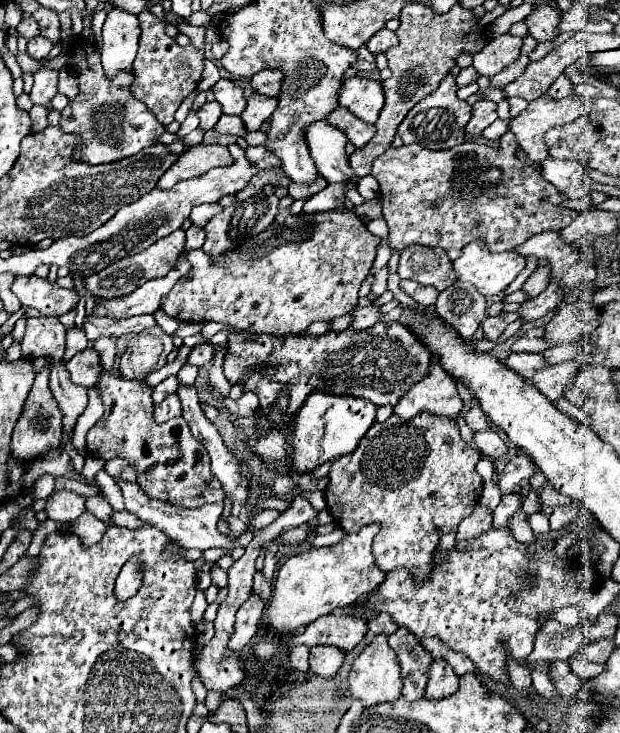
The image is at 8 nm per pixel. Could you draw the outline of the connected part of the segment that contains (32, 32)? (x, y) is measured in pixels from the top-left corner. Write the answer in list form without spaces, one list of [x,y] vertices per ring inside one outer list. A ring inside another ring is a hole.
[[[24,15],[24,19],[20,21],[20,25],[18,25],[16,29],[18,29],[20,37],[26,37],[26,39],[34,39],[34,37],[40,33],[38,23],[36,23],[34,17],[30,17],[30,15]]]

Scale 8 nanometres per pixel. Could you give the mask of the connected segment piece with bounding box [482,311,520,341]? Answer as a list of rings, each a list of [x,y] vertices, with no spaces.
[[[500,313],[496,317],[486,317],[486,321],[482,323],[482,329],[484,329],[484,335],[490,339],[490,341],[498,341],[498,337],[502,335],[502,331],[506,329],[508,323],[516,321],[520,315],[518,313]]]

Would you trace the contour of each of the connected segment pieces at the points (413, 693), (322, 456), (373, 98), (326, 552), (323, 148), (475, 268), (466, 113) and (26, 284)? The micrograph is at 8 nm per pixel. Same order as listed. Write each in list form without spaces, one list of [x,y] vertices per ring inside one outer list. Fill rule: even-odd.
[[[398,627],[390,637],[388,645],[394,649],[400,673],[402,673],[402,697],[408,701],[416,701],[424,695],[428,683],[428,669],[432,663],[432,655],[428,649],[420,645],[416,637],[406,627]]]
[[[312,393],[300,413],[296,415],[290,437],[292,469],[298,473],[310,473],[322,463],[348,455],[358,447],[358,441],[372,427],[376,417],[376,405],[354,397],[332,397],[326,393]]]
[[[366,77],[346,79],[340,89],[338,105],[348,109],[352,115],[362,119],[364,123],[376,123],[378,113],[384,105],[382,83],[366,79]]]
[[[364,525],[358,533],[346,535],[340,543],[330,547],[312,547],[304,553],[290,557],[278,571],[272,597],[268,603],[268,617],[274,629],[294,631],[306,627],[322,615],[330,615],[334,609],[348,607],[360,597],[366,597],[384,581],[386,573],[376,567],[372,557],[372,539],[380,531],[380,525]]]
[[[326,121],[308,127],[308,149],[316,169],[326,181],[358,183],[356,173],[348,165],[348,155],[344,153],[346,143],[346,135]]]
[[[484,241],[468,243],[462,257],[452,263],[458,279],[472,283],[484,297],[502,293],[524,269],[524,265],[526,259],[516,251],[492,253]]]
[[[446,75],[434,93],[430,93],[412,111],[408,111],[406,119],[398,127],[398,135],[402,137],[404,145],[418,143],[426,149],[450,149],[450,147],[456,147],[456,145],[466,141],[464,127],[472,117],[472,107],[466,101],[460,101],[456,97],[456,91],[458,91],[456,77]]]
[[[34,275],[19,276],[12,285],[12,291],[22,305],[38,309],[48,317],[60,317],[72,311],[80,301],[80,295],[74,289],[62,289],[54,281],[38,279]]]

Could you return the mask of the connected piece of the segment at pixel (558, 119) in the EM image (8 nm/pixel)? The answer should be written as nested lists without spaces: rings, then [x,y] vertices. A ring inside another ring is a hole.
[[[570,95],[570,97],[564,97],[564,99],[548,99],[548,97],[538,97],[534,99],[518,117],[510,119],[510,131],[518,137],[518,145],[528,153],[528,157],[536,163],[542,163],[544,159],[548,159],[548,147],[544,145],[544,139],[542,135],[556,127],[556,125],[564,125],[564,123],[570,123],[586,113],[590,113],[592,109],[592,101],[594,99],[584,99],[584,97],[578,97],[578,95]]]

